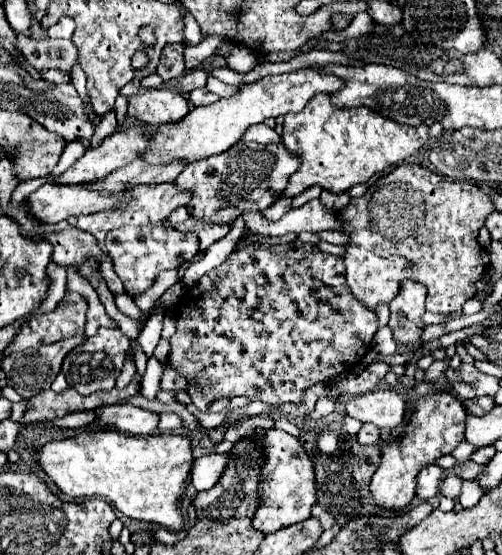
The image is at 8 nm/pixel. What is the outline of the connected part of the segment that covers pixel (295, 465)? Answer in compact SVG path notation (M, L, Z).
M257 430L257 438L265 446L265 466L261 470L261 484L259 484L259 498L261 504L255 512L253 526L265 534L277 532L285 526L303 522L311 518L311 508L317 504L317 488L315 488L315 470L309 454L305 452L303 444L283 432L283 430Z

